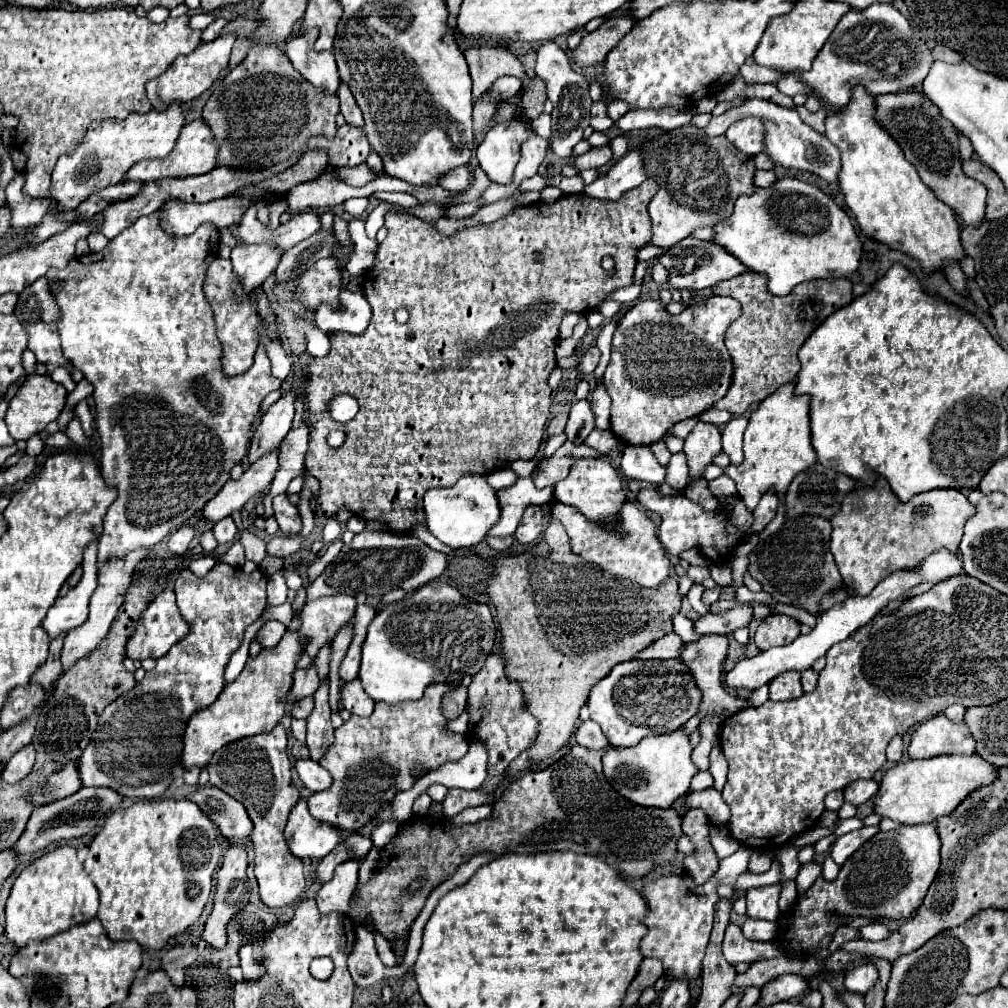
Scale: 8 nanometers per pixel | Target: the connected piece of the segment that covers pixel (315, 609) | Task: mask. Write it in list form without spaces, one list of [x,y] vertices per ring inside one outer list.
[[[347,594],[307,602],[307,606],[301,612],[299,632],[311,638],[311,642],[305,648],[305,652],[311,658],[315,658],[325,644],[331,644],[339,630],[345,624],[349,624],[349,620],[355,614],[355,606],[355,598]]]

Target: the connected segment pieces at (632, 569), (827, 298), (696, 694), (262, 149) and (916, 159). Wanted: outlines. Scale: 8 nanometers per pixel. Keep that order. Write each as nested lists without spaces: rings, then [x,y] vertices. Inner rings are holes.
[[[561,502],[555,504],[553,518],[557,518],[563,524],[563,528],[567,530],[567,534],[571,538],[571,548],[577,556],[601,566],[605,572],[609,572],[613,576],[627,578],[641,586],[657,586],[669,576],[669,572],[673,568],[657,538],[655,524],[635,502],[625,502],[625,506],[621,508],[621,520],[615,526],[615,536],[597,526],[589,526],[589,522],[585,522],[585,518],[581,518],[579,510],[573,510],[573,506],[565,506]]]
[[[747,272],[741,274],[741,278],[731,278],[729,282],[719,282],[719,286],[713,286],[717,296],[737,298],[743,306],[741,318],[737,318],[737,322],[733,322],[725,334],[725,346],[729,348],[735,366],[733,384],[727,396],[713,406],[729,410],[731,414],[747,412],[751,406],[771,396],[779,386],[793,382],[799,374],[797,350],[829,314],[853,300],[851,282],[847,278],[803,282],[783,298],[767,290],[765,278],[765,274]]]
[[[629,660],[593,684],[589,692],[591,720],[597,720],[611,746],[629,748],[651,734],[679,730],[701,704],[701,690],[681,660]]]
[[[265,44],[253,46],[245,60],[215,84],[203,108],[203,118],[221,146],[219,166],[273,166],[295,150],[303,150],[313,134],[333,138],[337,114],[337,96],[309,84],[279,46]]]
[[[919,90],[875,96],[875,120],[893,136],[909,162],[915,164],[921,180],[935,192],[935,196],[951,206],[967,226],[977,226],[985,220],[987,190],[981,182],[965,176],[959,156],[959,132],[945,120],[939,108]]]

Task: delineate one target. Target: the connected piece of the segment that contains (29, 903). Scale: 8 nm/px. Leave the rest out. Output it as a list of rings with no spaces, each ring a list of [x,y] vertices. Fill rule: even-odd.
[[[61,846],[43,854],[31,866],[21,870],[17,880],[13,882],[5,908],[5,936],[17,948],[23,948],[29,942],[41,942],[43,938],[55,936],[77,924],[89,922],[97,916],[97,910],[99,892],[93,886],[91,878],[85,874],[77,850],[71,846]]]

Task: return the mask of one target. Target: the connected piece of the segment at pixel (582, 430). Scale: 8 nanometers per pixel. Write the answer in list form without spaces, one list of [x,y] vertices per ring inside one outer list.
[[[579,400],[571,406],[569,412],[569,422],[565,428],[567,438],[573,444],[581,444],[585,442],[585,438],[589,436],[589,432],[595,428],[595,416],[591,412],[591,404],[587,400]]]

